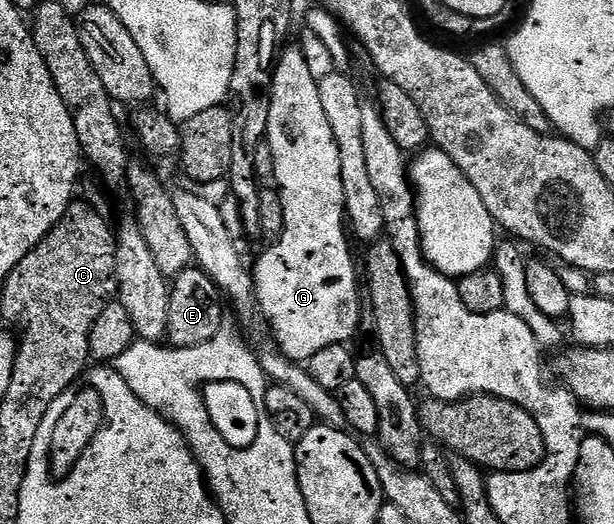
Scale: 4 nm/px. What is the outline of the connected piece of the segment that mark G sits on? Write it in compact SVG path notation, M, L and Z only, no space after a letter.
M292 46L286 52L279 55L274 66L274 81L270 87L270 109L268 110L268 130L265 143L269 144L274 159L274 180L282 184L306 184L306 192L286 192L282 196L282 237L278 244L274 244L258 260L258 265L253 265L252 277L254 280L253 295L256 297L256 308L262 311L264 319L270 323L274 331L273 343L283 356L287 356L292 362L308 362L316 350L324 350L324 346L333 344L346 344L358 332L358 323L364 316L364 300L360 295L360 272L354 269L354 256L350 253L351 237L348 235L346 223L346 203L344 202L344 182L340 182L340 150L336 146L336 138L332 138L332 126L328 126L328 118L324 115L324 106L320 102L320 90L318 81L312 76L305 62L304 54L298 46Z

